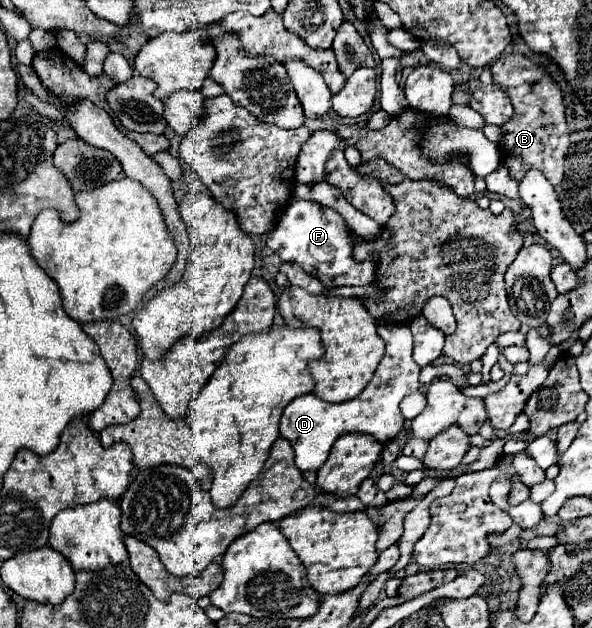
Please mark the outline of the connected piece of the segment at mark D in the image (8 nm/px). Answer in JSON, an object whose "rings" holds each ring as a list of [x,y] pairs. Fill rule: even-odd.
{"rings":[[[378,325],[378,335],[386,343],[386,353],[374,371],[374,377],[358,397],[342,403],[326,403],[314,393],[306,393],[286,405],[280,419],[280,435],[292,443],[294,463],[300,471],[318,471],[326,463],[334,441],[344,433],[368,433],[380,443],[388,443],[404,427],[406,419],[398,405],[406,395],[416,393],[420,387],[420,367],[412,359],[412,333],[408,327],[400,325]]]}

